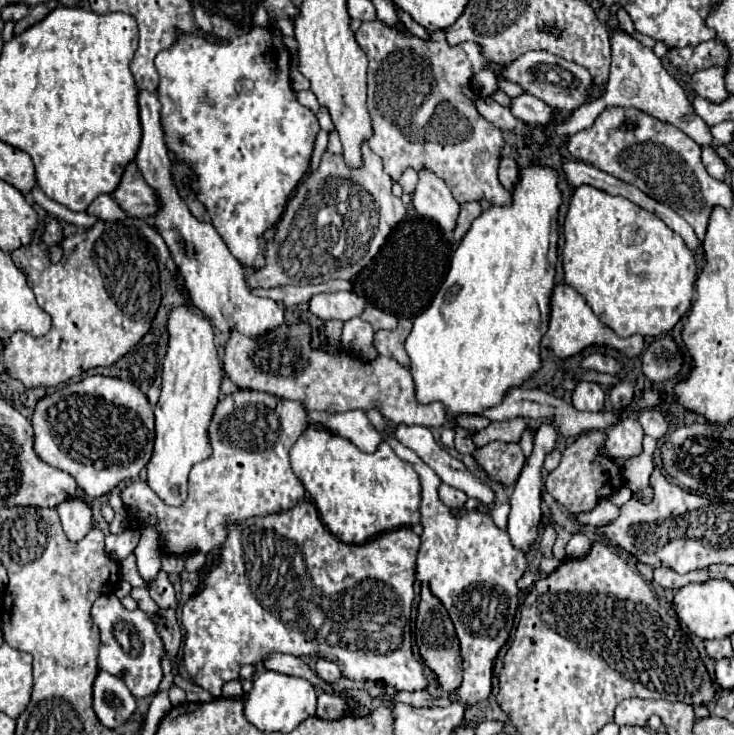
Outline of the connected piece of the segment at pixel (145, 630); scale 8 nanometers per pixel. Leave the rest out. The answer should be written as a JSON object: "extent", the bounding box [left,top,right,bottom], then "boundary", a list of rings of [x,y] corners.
{"extent":[92,595,164,697],"boundary":[[[102,595],[92,605],[92,619],[100,629],[98,667],[120,677],[134,697],[154,695],[162,681],[160,659],[164,655],[164,645],[162,639],[158,639],[156,627],[150,617],[142,609],[124,609],[116,595]]]}

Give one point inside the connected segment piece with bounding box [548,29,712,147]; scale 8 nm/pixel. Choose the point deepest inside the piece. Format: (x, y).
(638, 79)

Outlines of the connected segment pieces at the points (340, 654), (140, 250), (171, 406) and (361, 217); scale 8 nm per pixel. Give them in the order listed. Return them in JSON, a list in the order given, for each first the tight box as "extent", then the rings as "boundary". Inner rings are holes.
[{"extent":[182,501,428,697],"boundary":[[[306,501],[284,513],[230,525],[220,553],[222,563],[204,577],[200,593],[182,607],[182,625],[186,629],[182,661],[188,675],[196,685],[220,697],[224,683],[240,679],[242,665],[258,665],[270,653],[288,653],[338,661],[344,677],[352,681],[370,679],[384,681],[396,691],[424,691],[428,677],[424,663],[412,657],[410,633],[418,547],[420,537],[402,527],[364,545],[342,543],[340,555],[340,541],[324,527],[316,507]]]},{"extent":[4,221,160,387],"boundary":[[[98,221],[84,233],[66,237],[62,241],[62,249],[64,255],[58,263],[50,263],[46,247],[38,241],[32,241],[30,245],[10,253],[12,261],[26,273],[28,285],[34,291],[38,305],[52,317],[52,329],[44,337],[38,339],[16,331],[4,347],[6,371],[26,387],[56,387],[76,375],[82,375],[86,369],[108,367],[116,363],[148,333],[160,305],[160,275],[154,253],[132,227]]]},{"extent":[148,305,222,507],"boundary":[[[178,305],[168,313],[166,329],[168,351],[162,365],[160,399],[154,407],[156,439],[152,459],[148,461],[148,485],[164,503],[178,507],[186,499],[190,469],[210,455],[206,427],[220,399],[222,367],[214,345],[214,329],[206,317],[194,313],[188,305]]]},{"extent":[248,145,404,287],"boundary":[[[362,145],[364,167],[350,169],[344,159],[324,153],[320,167],[310,173],[288,201],[278,233],[266,243],[266,267],[248,277],[250,287],[316,285],[330,279],[356,277],[384,245],[386,237],[404,217],[404,203],[392,193],[392,179],[370,147]]]}]

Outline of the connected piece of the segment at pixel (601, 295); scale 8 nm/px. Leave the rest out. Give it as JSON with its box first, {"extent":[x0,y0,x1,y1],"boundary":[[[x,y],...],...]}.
{"extent":[562,185,698,339],"boundary":[[[580,185],[572,195],[564,221],[562,267],[564,283],[574,287],[590,305],[594,315],[618,337],[640,333],[648,339],[654,339],[668,333],[690,309],[698,277],[696,257],[690,253],[676,231],[672,231],[662,219],[638,207],[630,199],[608,195],[592,185]]]}

